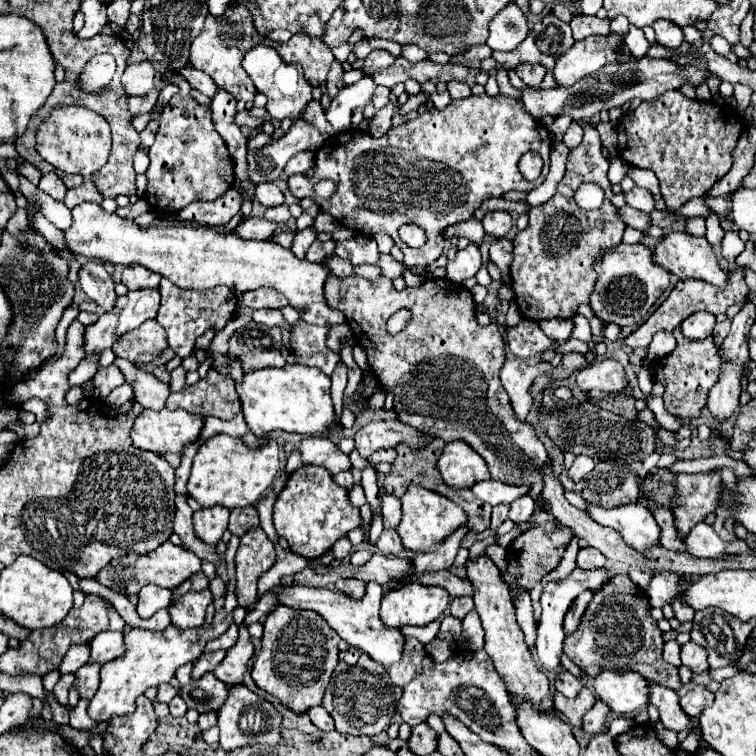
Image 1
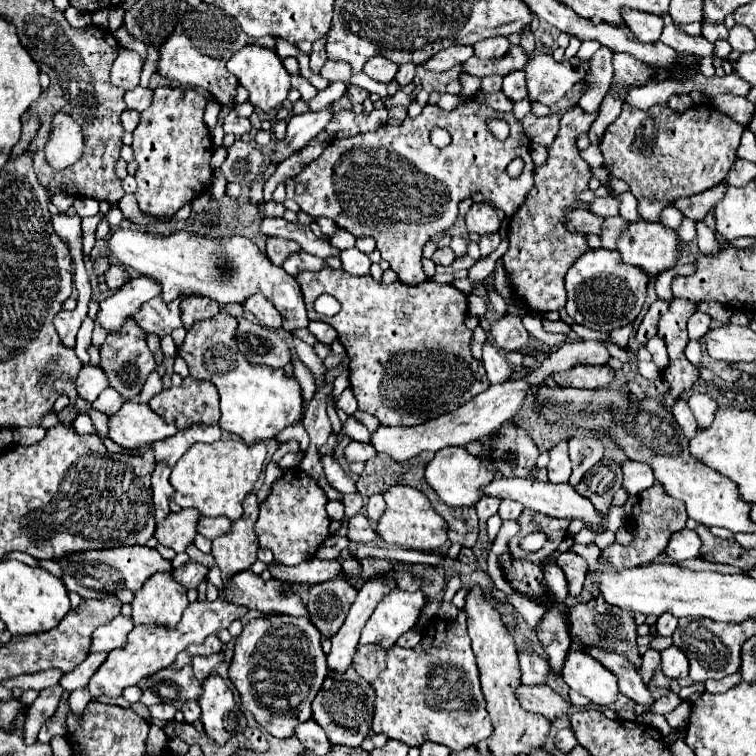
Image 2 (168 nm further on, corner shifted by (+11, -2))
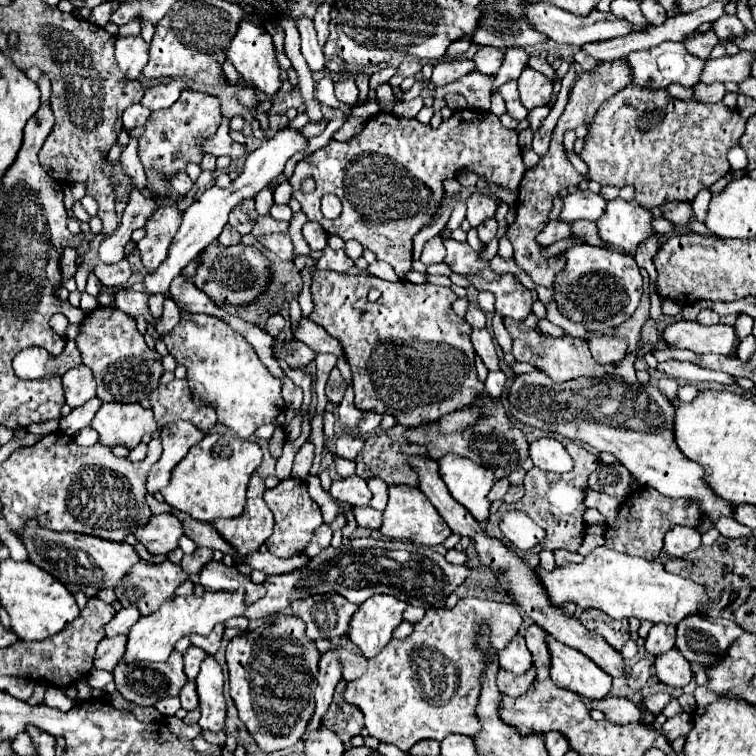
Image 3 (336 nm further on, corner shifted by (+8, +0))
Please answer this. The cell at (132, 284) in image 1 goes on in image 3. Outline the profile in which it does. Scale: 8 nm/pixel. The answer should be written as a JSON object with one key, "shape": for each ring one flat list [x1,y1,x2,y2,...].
{"shape":[[120,260,118,264,98,262,94,266,94,274,102,282,102,288,114,292,114,290,120,288,120,284,126,284,128,282,128,278,132,276,132,270,130,270,128,260]]}

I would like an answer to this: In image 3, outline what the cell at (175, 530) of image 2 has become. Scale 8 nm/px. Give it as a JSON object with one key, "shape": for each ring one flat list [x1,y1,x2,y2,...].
{"shape":[[154,514,144,528,134,532,136,540,144,544,152,556,168,554,170,550,178,548,178,538,182,534,184,530,180,528,180,520,170,514]]}

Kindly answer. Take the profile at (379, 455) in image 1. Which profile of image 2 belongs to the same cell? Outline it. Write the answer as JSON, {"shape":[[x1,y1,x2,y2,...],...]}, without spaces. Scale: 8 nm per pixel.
{"shape":[[351,440,345,448,345,460,347,462,367,462,369,458,373,458,377,452,373,450,373,444,369,442,357,442]]}

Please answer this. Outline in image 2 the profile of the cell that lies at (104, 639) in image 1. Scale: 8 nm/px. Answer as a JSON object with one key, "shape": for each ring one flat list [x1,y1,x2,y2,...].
{"shape":[[125,616,113,618,109,624,103,624,93,632,91,652,111,652,113,648,125,646,125,638,131,630,133,630,131,618]]}

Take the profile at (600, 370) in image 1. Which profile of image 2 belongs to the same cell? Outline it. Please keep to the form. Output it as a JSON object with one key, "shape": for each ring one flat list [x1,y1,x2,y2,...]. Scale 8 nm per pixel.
{"shape":[[605,364,605,366,575,366,573,370,553,374,553,380,559,386,599,390,599,388,607,388,611,384,613,376,615,376,615,372]]}

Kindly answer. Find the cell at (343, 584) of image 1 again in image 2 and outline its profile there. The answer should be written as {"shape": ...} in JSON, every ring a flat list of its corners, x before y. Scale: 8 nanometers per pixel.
{"shape":[[345,578,311,586,307,608,311,614,311,622,323,636,339,632,339,626,343,624,355,596,357,588]]}

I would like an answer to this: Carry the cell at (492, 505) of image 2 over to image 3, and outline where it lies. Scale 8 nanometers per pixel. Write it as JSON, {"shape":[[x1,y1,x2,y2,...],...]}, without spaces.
{"shape":[[502,478,502,480,496,480,496,484,492,486,492,490,490,490,490,494,488,494,488,500,502,500,504,498,504,494,506,494,506,490,508,490,508,486,510,486,510,482,508,482,508,478]]}

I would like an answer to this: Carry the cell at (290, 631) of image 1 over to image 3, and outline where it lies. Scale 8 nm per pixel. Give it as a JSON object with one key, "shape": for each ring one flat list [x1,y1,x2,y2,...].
{"shape":[[276,616,262,628,252,630,248,636,236,636,226,646,226,664,230,678,230,696,236,704,238,718,246,724,250,736,262,752,276,752,294,746,306,736,308,720,312,718,312,692,316,688,316,672,320,652,314,642,304,634,304,622,296,616]]}

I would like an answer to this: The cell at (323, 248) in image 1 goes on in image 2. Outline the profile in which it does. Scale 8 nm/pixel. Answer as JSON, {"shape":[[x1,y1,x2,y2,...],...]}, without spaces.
{"shape":[[267,238,265,254,275,266,281,266,285,262,285,258,289,258,289,254,297,254,297,252,301,252,301,246,297,246,297,242,293,242,293,240]]}

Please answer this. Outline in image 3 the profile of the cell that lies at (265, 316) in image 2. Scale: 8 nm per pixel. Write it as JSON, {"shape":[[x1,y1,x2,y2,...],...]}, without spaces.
{"shape":[[272,314,268,320,266,320,266,332,272,336,272,338,276,338,278,334,280,334,280,330,284,328,284,324,286,324,286,320,280,316,280,314]]}

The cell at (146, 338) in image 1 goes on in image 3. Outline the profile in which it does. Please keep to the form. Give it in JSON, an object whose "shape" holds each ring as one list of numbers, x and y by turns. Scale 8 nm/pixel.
{"shape":[[98,306,90,314,86,314,76,336,76,346,82,354,82,364,86,364,94,372,94,380,98,384,96,396,102,402,134,404,148,400,148,396,158,388,160,376,164,374,160,362,162,356,146,346,134,318,126,312,120,312,118,308]]}

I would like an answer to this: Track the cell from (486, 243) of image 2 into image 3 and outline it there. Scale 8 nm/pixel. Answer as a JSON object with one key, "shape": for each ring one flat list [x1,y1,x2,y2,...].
{"shape":[[484,220,484,224,480,224,480,228,478,228,478,238,484,242,484,244,488,244,494,236,496,236,496,220]]}

